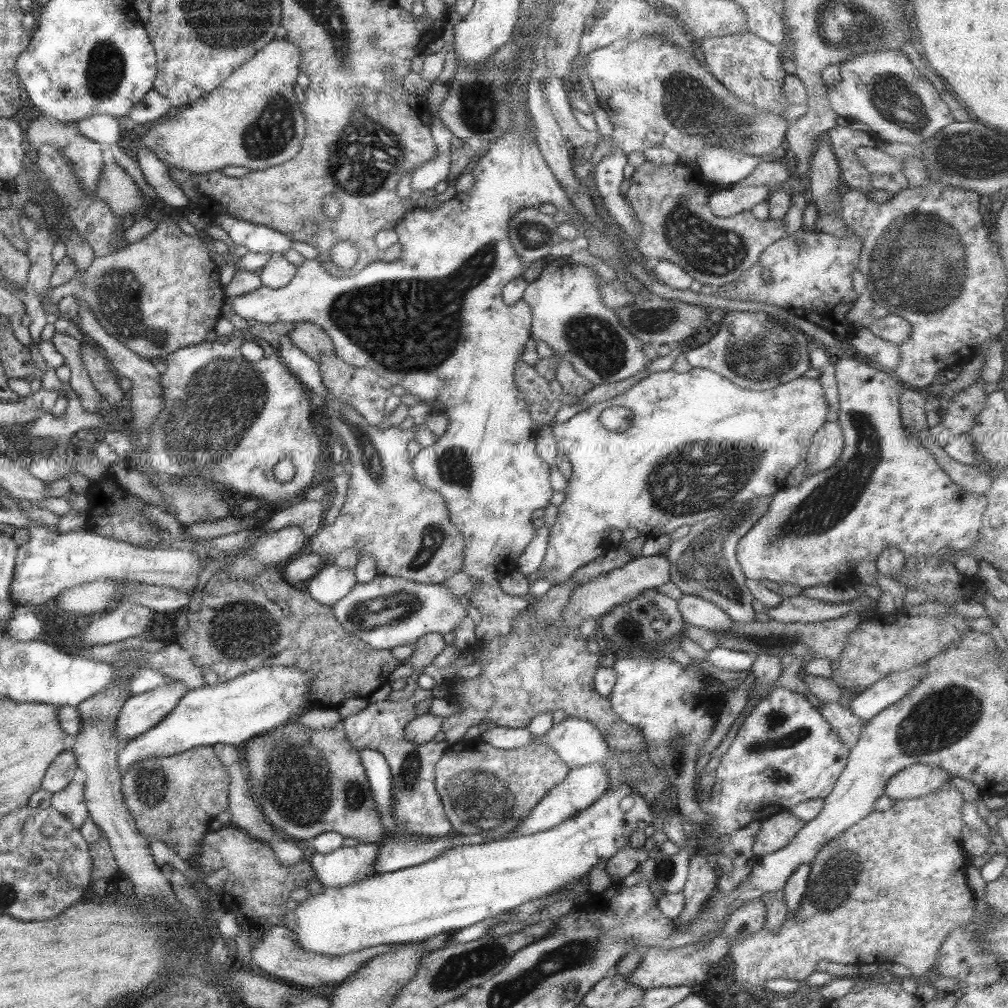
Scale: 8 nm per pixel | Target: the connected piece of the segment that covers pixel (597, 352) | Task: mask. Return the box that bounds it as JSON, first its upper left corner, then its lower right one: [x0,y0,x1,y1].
[521,260,650,386]

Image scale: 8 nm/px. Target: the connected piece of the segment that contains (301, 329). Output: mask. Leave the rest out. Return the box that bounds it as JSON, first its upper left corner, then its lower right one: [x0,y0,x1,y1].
[287,322,333,361]

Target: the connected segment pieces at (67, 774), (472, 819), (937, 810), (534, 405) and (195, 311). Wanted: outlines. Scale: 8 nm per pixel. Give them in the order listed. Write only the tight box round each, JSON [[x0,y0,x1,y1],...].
[[40,738,76,792],[434,737,570,838],[728,782,975,992],[514,358,561,430],[48,217,227,358]]

